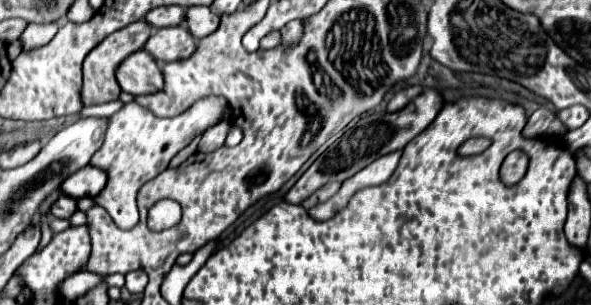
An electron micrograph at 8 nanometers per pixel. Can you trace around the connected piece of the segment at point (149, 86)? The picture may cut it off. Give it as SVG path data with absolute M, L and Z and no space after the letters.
M145 50L125 58L117 68L117 82L123 92L133 96L155 94L163 90L163 74L157 62Z

